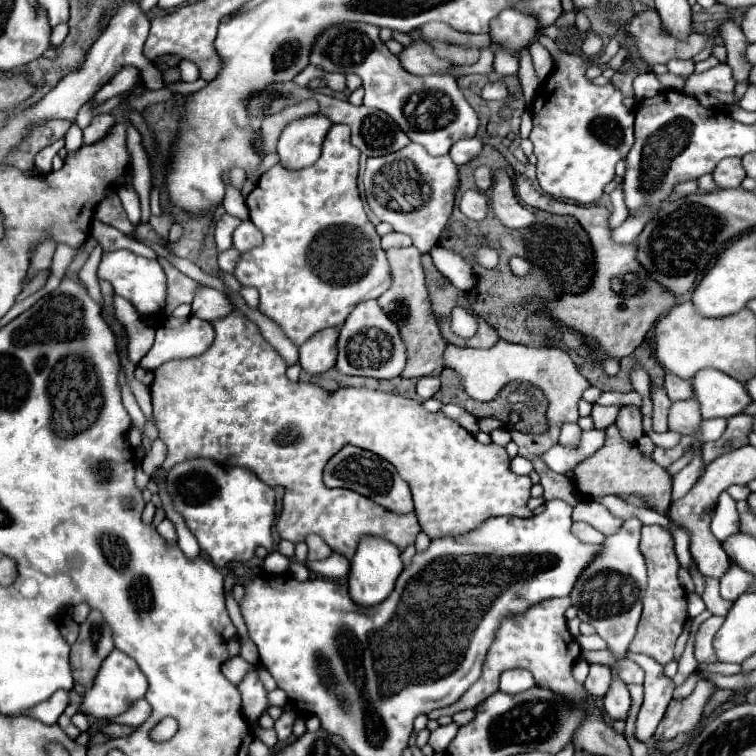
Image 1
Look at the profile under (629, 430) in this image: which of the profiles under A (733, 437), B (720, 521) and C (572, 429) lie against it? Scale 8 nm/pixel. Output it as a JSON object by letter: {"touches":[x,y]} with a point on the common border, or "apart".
{"A":"apart","B":"apart","C":"apart"}

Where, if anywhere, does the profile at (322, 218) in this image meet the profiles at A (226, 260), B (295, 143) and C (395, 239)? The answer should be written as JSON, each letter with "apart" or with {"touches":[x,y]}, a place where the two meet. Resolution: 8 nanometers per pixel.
{"A":{"touches":[236,262]},"B":{"touches":[315,161]},"C":{"touches":[381,245]}}

